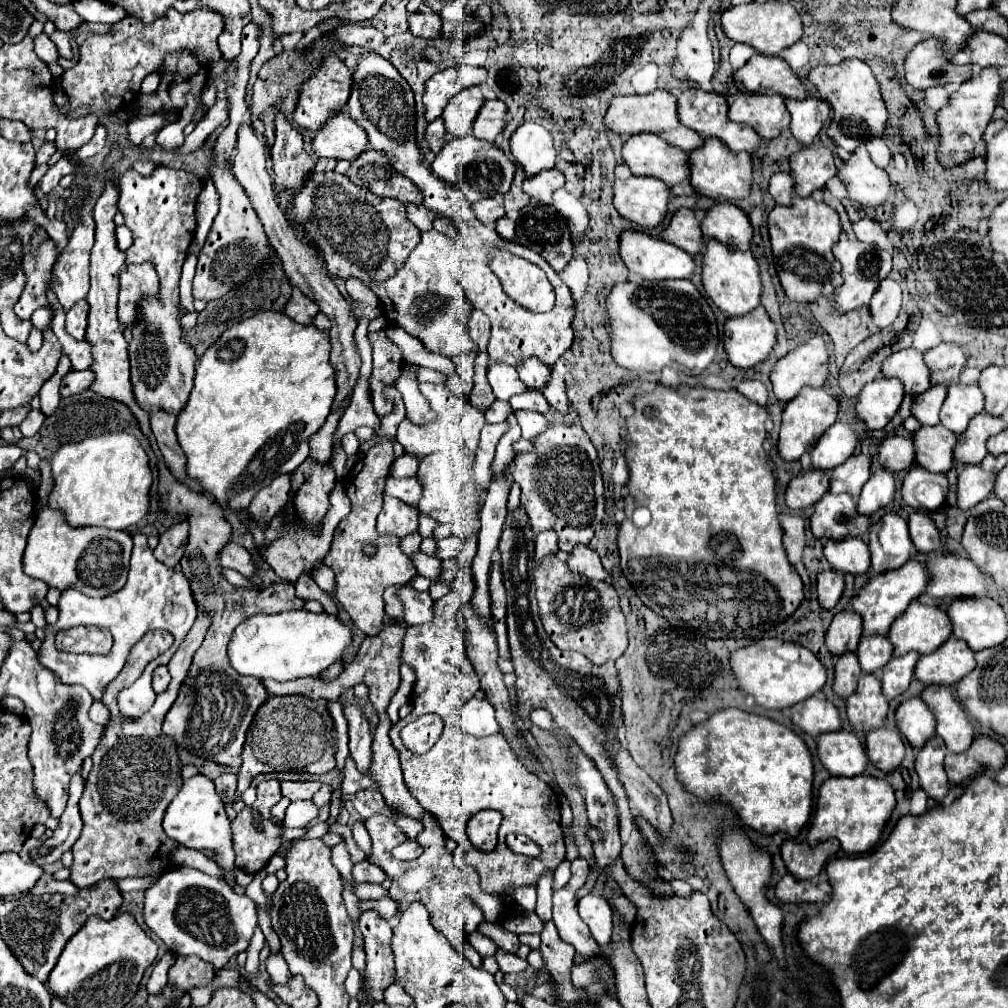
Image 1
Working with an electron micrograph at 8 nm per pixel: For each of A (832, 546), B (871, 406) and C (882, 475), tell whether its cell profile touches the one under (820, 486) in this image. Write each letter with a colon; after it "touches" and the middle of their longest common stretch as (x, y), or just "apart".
A: apart
B: apart
C: apart

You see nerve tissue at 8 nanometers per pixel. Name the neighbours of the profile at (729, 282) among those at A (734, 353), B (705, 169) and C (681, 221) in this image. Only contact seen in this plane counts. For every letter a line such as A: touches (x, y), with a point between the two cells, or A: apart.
A: touches (745, 313)
B: apart
C: touches (705, 246)

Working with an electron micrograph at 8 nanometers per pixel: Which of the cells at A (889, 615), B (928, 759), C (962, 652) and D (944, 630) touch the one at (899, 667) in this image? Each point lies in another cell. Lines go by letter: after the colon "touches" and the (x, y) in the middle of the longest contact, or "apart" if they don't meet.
A: apart
B: apart
C: touches (915, 666)
D: touches (908, 652)

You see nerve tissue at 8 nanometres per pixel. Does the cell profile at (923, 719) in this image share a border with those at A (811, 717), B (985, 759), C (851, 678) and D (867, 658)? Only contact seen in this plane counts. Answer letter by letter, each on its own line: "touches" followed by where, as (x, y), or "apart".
A: apart
B: apart
C: apart
D: apart

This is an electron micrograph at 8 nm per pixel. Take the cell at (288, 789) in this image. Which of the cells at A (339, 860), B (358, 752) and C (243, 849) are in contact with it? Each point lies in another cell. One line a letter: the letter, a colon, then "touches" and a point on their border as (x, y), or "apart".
A: apart
B: apart
C: touches (280, 789)

